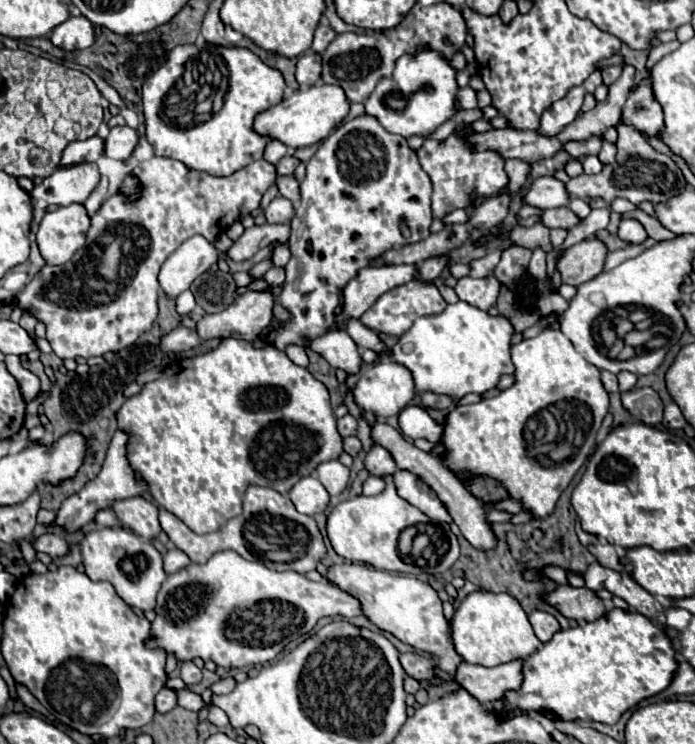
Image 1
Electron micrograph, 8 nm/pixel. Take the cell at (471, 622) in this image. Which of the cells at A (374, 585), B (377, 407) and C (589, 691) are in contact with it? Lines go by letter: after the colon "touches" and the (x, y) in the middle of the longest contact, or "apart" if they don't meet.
A: touches (455, 647)
B: apart
C: touches (533, 653)

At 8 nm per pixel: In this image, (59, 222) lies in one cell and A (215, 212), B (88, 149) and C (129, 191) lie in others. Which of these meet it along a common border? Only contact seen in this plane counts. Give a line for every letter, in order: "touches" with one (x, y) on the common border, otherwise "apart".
A: touches (76, 250)
B: apart
C: apart

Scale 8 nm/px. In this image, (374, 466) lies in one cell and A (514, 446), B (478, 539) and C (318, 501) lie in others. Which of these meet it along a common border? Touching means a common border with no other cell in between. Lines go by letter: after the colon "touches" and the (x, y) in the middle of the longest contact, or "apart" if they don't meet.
A: apart
B: touches (389, 454)
C: apart

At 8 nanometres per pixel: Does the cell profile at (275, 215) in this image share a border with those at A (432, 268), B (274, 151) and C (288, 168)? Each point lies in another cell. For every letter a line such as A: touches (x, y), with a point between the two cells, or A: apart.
A: apart
B: apart
C: apart

